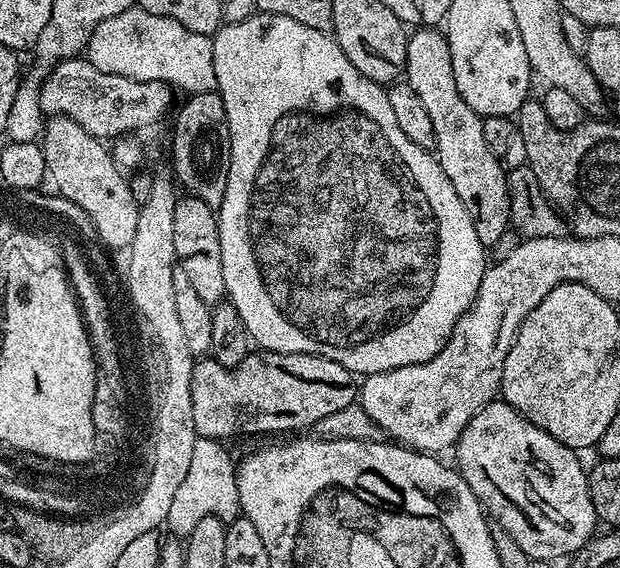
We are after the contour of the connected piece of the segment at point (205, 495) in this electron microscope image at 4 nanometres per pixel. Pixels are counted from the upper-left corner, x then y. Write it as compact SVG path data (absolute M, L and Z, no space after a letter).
M198 437L195 451L191 454L191 467L171 502L171 511L167 522L170 534L178 538L188 538L195 527L199 527L202 519L217 517L226 523L242 516L239 493L237 491L237 470L235 461L229 458L220 440L211 437Z

